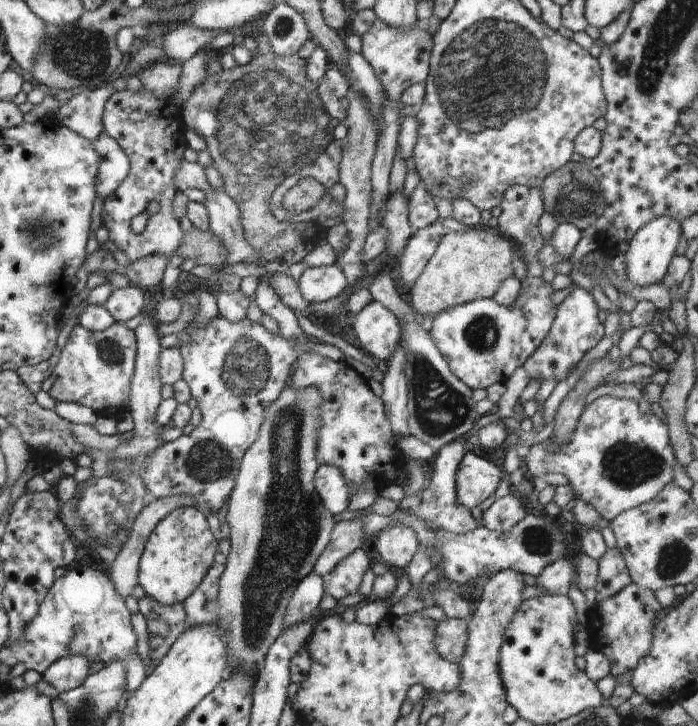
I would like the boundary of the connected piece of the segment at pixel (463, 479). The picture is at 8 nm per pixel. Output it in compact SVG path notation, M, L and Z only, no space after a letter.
M465 453L456 473L458 502L470 510L494 494L504 470L498 465Z

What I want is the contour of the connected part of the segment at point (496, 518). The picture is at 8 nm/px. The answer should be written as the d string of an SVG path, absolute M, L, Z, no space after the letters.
M510 492L502 498L497 498L483 512L481 524L491 531L510 530L526 515L522 501L523 499L516 492Z

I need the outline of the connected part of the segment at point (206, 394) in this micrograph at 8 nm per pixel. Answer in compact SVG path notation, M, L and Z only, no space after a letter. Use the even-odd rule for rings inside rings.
M220 314L196 326L189 323L177 334L176 348L183 358L182 379L188 385L191 398L197 402L197 407L203 414L201 423L188 435L162 443L153 455L149 455L136 463L143 474L142 480L154 498L164 498L170 495L186 495L195 500L195 504L206 515L216 513L235 485L236 475L244 453L256 442L261 424L265 421L267 406L270 406L289 382L290 368L298 360L303 351L317 354L334 362L345 361L345 356L338 347L330 343L322 343L317 339L286 340L280 333L272 334L260 323L253 323L247 317L236 322L230 322Z

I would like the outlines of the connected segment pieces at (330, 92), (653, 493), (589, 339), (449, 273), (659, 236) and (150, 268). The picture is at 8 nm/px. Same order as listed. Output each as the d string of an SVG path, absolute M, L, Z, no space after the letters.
M331 65L325 70L324 76L318 82L317 93L325 111L334 120L340 120L344 123L349 107L347 96L350 90L344 73L336 66Z
M604 395L586 406L586 410L581 412L578 419L576 430L571 434L570 442L565 443L563 447L556 447L550 439L547 439L539 445L529 444L522 454L523 466L528 468L532 476L542 477L548 472L564 474L574 494L586 504L592 505L608 522L621 512L656 497L666 484L673 482L673 467L677 462L670 446L666 422L661 421L653 413L642 414L635 400L620 400L612 395Z
M571 284L571 293L557 306L557 313L553 320L551 329L542 339L542 344L538 350L529 356L523 364L524 370L529 374L530 380L540 382L544 380L563 380L570 370L575 368L579 360L582 360L592 347L595 347L605 336L603 324L598 321L598 306L586 289L579 288L576 284Z
M485 227L482 230L473 229L466 232L449 230L438 243L434 254L429 258L428 264L425 264L418 278L415 278L415 281L408 288L408 303L421 320L424 316L434 318L450 307L472 302L476 299L492 299L501 282L505 281L505 278L510 275L514 275L512 268L513 254L516 254L516 250L512 248L510 239L502 236L495 228Z
M659 216L647 222L629 242L629 247L624 253L625 260L625 274L628 280L646 288L651 284L662 282L664 275L668 272L670 261L676 254L676 246L678 246L678 239L681 234L681 222L679 220Z
M162 255L145 256L136 262L130 263L128 268L121 266L114 259L110 270L126 275L130 284L136 287L152 288L152 286L161 284L169 258Z

